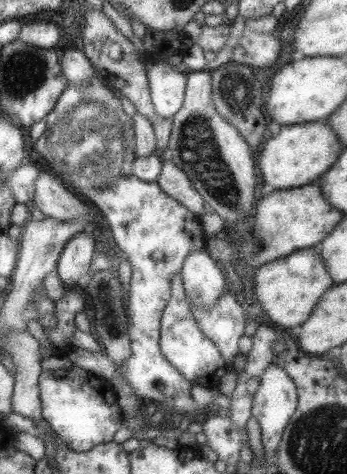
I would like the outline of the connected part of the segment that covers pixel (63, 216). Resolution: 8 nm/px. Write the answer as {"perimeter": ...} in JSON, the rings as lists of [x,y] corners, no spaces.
{"perimeter":[[[41,171],[35,183],[34,199],[30,205],[39,207],[45,217],[59,221],[77,220],[81,217],[91,219],[87,205],[79,201],[79,197],[75,197],[73,191],[49,171]]]}

